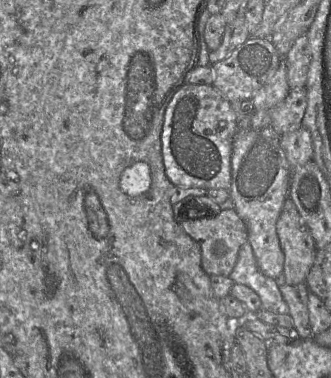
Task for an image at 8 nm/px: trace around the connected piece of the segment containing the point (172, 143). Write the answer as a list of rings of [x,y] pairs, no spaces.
[[[183,84],[166,106],[161,132],[162,159],[171,183],[180,187],[228,190],[232,142],[237,129],[231,103],[213,85]]]

